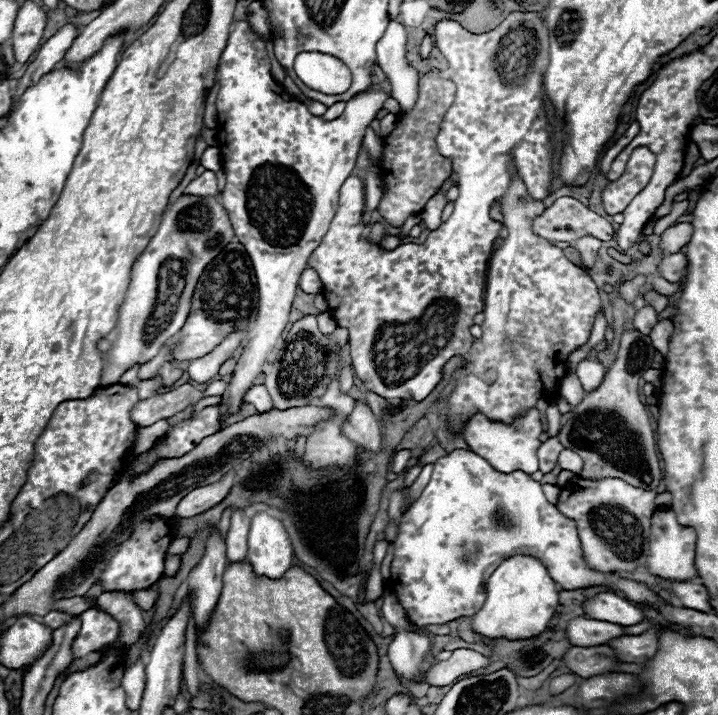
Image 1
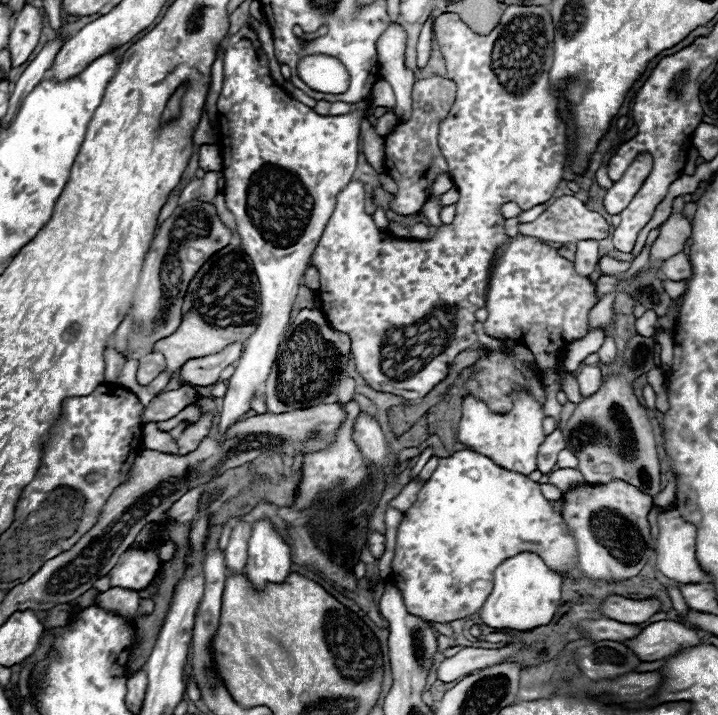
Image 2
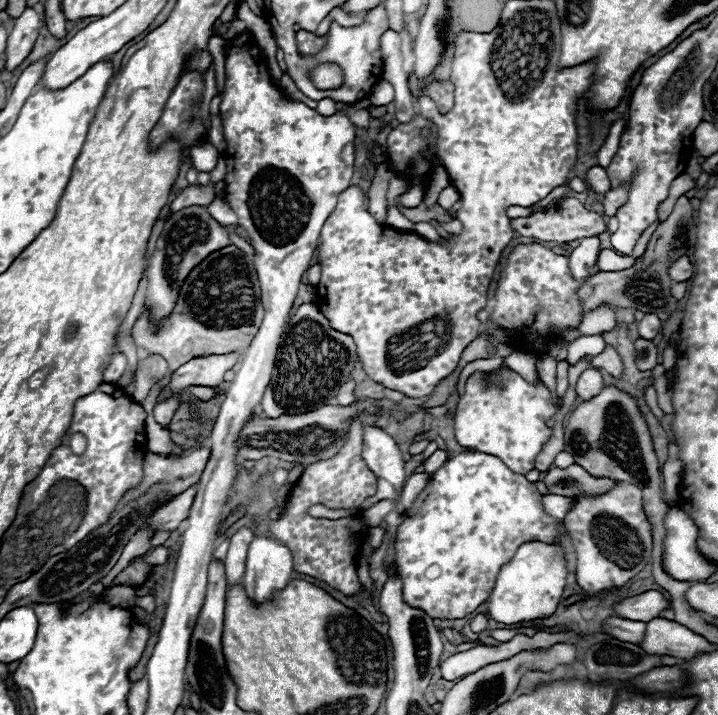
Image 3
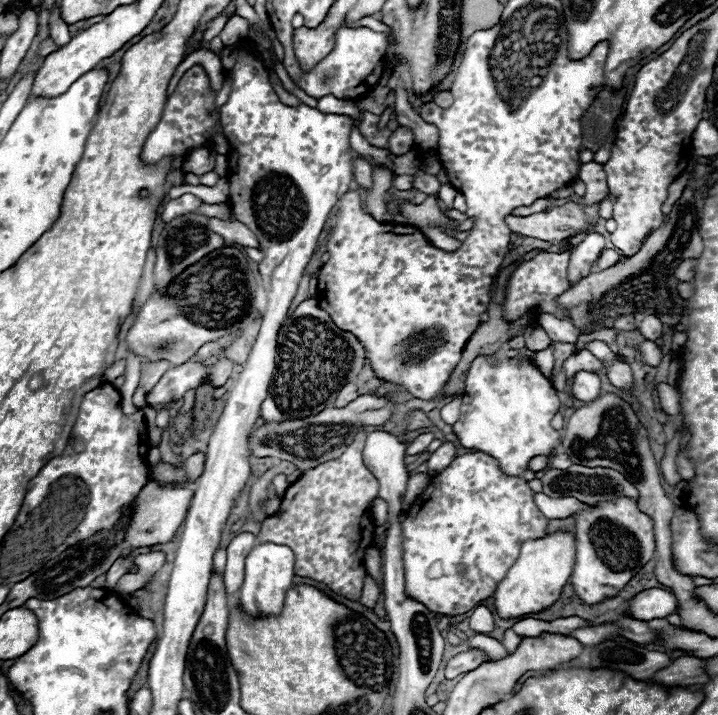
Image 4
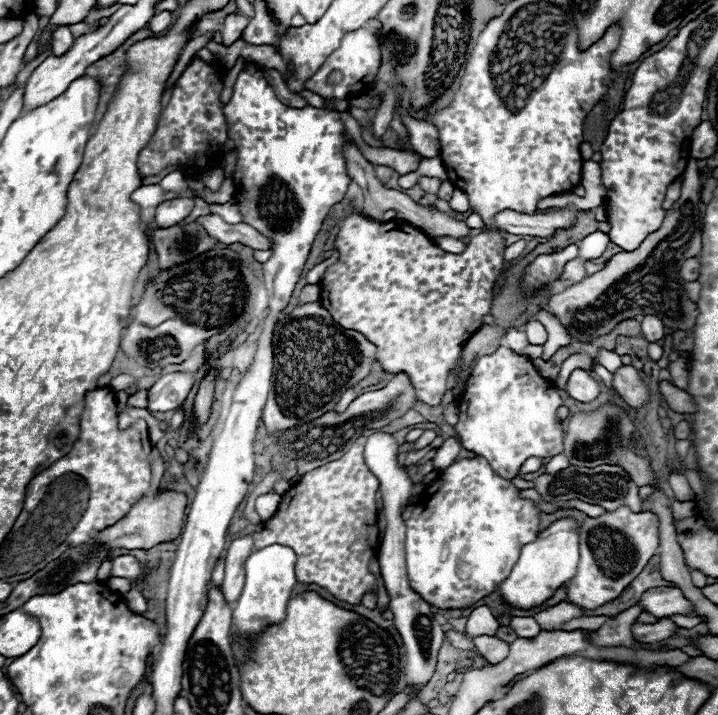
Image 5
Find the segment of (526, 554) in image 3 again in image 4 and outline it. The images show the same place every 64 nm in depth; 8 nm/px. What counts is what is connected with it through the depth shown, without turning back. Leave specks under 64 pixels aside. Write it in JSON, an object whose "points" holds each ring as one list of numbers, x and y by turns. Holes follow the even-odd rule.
{"points":[[556,532,540,540,526,540,520,546,518,560,512,564,508,574,498,582,494,590,492,598,494,598,496,614,504,620,510,620,550,608,560,598,564,584,572,576,574,562,576,562,574,558,576,558,576,548,574,548,572,534]]}

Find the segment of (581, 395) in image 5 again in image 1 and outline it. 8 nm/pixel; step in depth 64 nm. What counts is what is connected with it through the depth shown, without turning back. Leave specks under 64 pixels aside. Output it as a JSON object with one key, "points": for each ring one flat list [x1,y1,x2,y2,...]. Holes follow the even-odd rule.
{"points":[[582,360,578,366,576,366,576,372,574,372,584,388,584,392,590,392,592,388,598,388,604,380,604,374,606,374,606,368,598,362,598,360]]}

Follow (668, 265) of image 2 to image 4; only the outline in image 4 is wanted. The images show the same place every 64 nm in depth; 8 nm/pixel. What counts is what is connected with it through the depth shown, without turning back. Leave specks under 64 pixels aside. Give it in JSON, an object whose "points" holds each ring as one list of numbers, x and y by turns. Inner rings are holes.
{"points":[[688,258,688,260,682,260,680,266,676,268,674,276,676,276,680,282,692,280,692,278,694,278,694,260,690,260,690,258]]}

